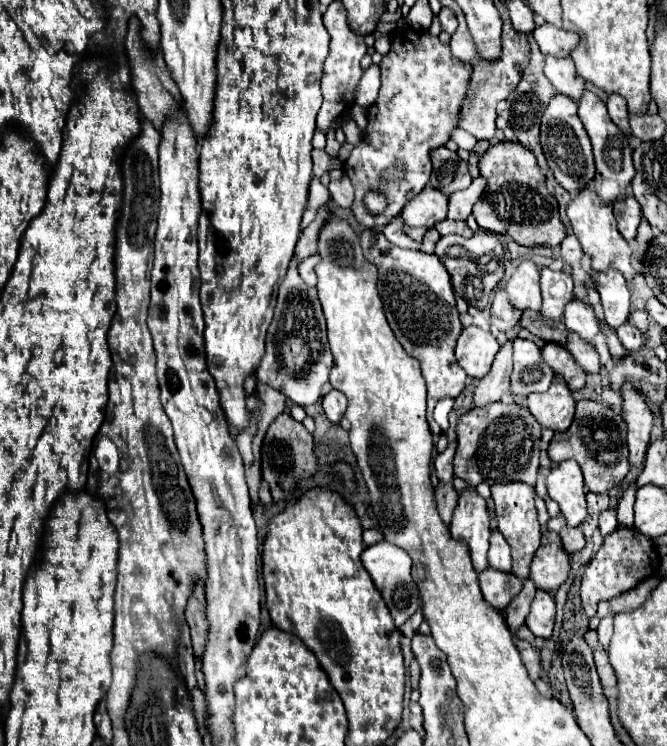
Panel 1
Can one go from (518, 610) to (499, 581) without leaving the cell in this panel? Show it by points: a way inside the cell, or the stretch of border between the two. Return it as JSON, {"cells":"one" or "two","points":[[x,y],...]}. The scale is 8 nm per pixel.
{"cells":"two","points":[[503,611],[508,607],[508,604],[511,604],[511,601],[515,599],[515,597],[520,593],[524,580]]}

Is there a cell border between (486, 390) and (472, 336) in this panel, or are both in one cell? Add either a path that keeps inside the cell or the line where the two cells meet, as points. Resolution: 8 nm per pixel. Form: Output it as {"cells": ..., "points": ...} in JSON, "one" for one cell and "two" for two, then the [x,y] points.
{"cells":"two","points":[[479,379],[484,378],[484,376],[488,374],[489,369],[491,369],[493,361],[495,360],[497,353],[500,351],[501,346]]}

